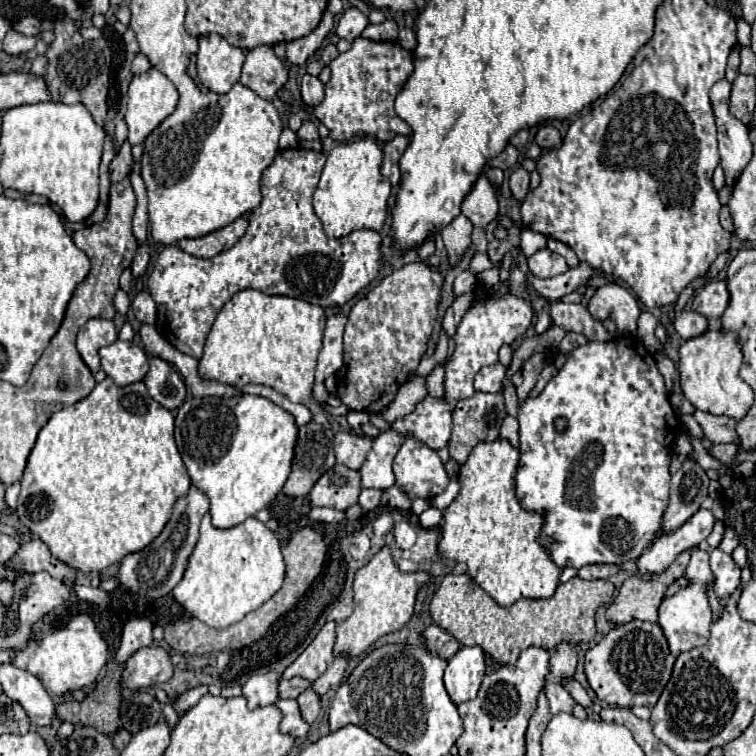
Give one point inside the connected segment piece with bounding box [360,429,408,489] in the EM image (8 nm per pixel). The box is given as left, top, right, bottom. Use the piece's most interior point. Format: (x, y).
(377, 471)

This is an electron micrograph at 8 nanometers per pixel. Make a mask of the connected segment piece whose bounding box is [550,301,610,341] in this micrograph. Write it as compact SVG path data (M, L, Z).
M554 301L550 305L550 315L552 315L554 325L564 327L566 331L582 333L588 341L608 341L610 339L602 321L594 319L590 315L588 307L584 307L584 305Z

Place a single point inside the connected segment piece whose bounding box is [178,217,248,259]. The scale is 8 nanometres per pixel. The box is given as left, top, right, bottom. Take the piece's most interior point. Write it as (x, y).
(205, 247)

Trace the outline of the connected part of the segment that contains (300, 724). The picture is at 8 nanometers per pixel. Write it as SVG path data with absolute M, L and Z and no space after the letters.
M280 699L276 703L276 707L284 713L284 719L280 723L280 731L282 733L290 733L294 737L304 737L310 729L310 725L302 719L300 715L300 707L298 707L298 701L296 699Z

